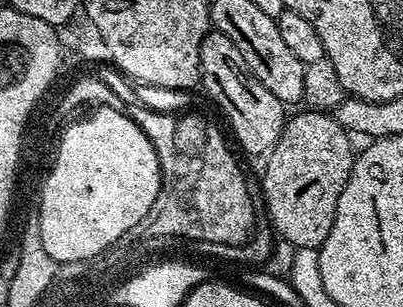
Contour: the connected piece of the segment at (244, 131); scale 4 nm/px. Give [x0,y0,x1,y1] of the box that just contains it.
[199,31,285,154]

